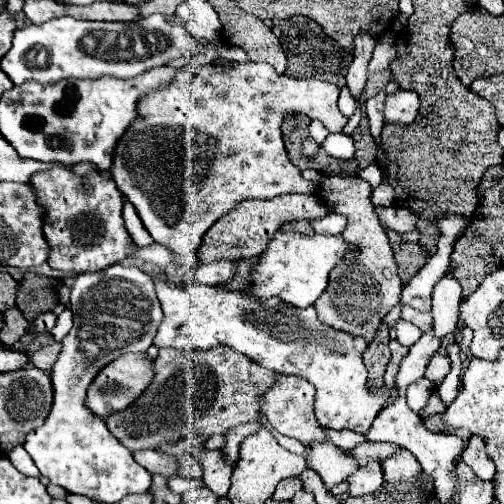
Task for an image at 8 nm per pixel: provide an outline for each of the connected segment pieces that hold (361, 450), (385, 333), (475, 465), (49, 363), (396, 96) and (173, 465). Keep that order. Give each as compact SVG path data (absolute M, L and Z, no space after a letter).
M363 442L357 448L353 448L349 454L357 460L357 464L365 466L371 460L385 460L393 452L397 452L399 446L395 444L383 444L383 442Z
M381 322L375 340L365 348L363 352L363 360L365 366L369 370L369 388L381 388L383 386L383 374L385 374L385 366L389 364L391 352L389 352L389 326L385 322Z
M471 436L467 448L463 450L461 460L473 468L473 472L477 474L477 478L481 478L481 480L493 480L495 464L485 454L485 444L483 444L483 440L479 436Z
M53 342L53 344L43 346L35 353L28 354L29 362L39 368L39 370L43 370L43 372L51 372L51 368L53 368L59 352L61 352L61 344Z
M395 90L393 94L387 94L385 108L383 108L383 120L387 124L399 124L409 126L413 124L419 108L419 98L411 90Z
M139 450L139 452L133 452L133 458L151 474L163 474L167 478L179 474L177 458L161 450Z

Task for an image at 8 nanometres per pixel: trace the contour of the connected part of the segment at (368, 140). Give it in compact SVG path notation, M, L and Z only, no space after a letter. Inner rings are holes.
M355 130L355 160L359 168L365 168L369 164L375 164L375 154L377 154L377 144L373 136L367 130Z

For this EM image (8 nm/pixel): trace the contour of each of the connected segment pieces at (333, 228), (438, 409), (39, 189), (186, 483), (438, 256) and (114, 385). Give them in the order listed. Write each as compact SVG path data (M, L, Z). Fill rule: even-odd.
M327 214L325 218L319 218L319 220L311 220L311 228L317 232L317 234L341 234L345 230L345 216L339 216L339 214Z
M435 382L435 390L431 392L431 396L429 396L429 400L427 400L427 406L419 410L419 414L421 414L423 418L433 416L433 414L443 414L443 412L447 410L447 406L443 404L443 400L441 400L439 394L437 394L437 386L439 386L439 384L441 384L441 382Z
M63 166L51 168L47 172L35 172L31 176L29 184L33 186L33 192L43 208L43 234L49 244L49 258L47 264L55 270L63 272L97 272L103 268L109 268L109 264L119 264L133 252L133 240L125 228L121 208L123 208L123 194L117 190L115 182L109 178L103 178L97 172L89 172L85 176L79 176Z
M171 478L169 488L175 490L177 494L185 494L191 488L201 488L203 480L191 480L191 478Z
M447 246L445 250L437 250L427 260L427 264L403 288L401 304L407 304L421 312L431 310L431 292L433 292L433 286L447 274L449 254L451 254L451 246Z
M123 354L123 356L119 356L119 360L113 360L111 364L107 364L99 372L99 376L95 376L95 380L91 382L91 388L87 390L87 398L85 398L87 408L97 416L109 416L113 412L127 408L129 404L135 402L135 398L151 382L151 376L153 376L151 368L153 368L153 362L147 360L145 354Z

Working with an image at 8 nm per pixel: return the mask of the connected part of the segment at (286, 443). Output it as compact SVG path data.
M275 434L275 438L277 438L277 442L279 442L285 450L289 450L289 452L293 452L293 454L301 454L301 456L307 458L307 448L305 448L301 442L297 442L297 440L293 440L293 438L287 438L287 436L283 436L283 434Z

